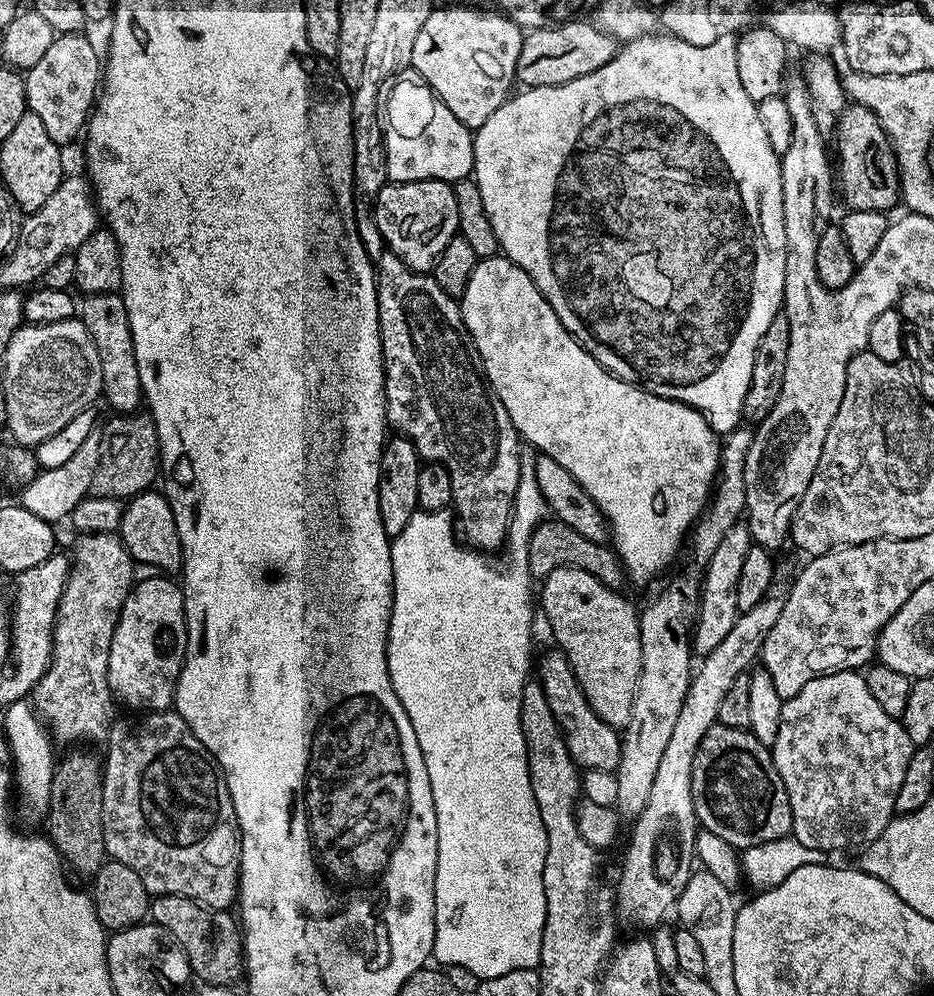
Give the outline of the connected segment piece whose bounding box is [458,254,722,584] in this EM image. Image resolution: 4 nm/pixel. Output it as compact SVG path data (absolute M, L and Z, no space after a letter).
M503 254L477 259L474 270L466 282L466 290L458 298L458 303L466 330L472 335L472 341L480 355L480 361L484 364L484 374L488 377L488 384L495 390L502 406L506 406L506 414L510 414L510 422L514 422L516 431L527 443L529 440L537 448L535 451L539 455L554 458L554 462L566 466L566 470L570 470L570 474L574 474L574 478L578 478L578 482L582 482L582 490L586 490L586 494L590 494L590 498L594 498L594 502L598 502L602 514L608 519L610 540L614 545L617 557L624 563L627 579L631 583L633 580L636 584L644 584L651 576L656 576L659 572L665 571L664 573L667 573L669 571L667 568L671 566L672 559L679 554L680 547L683 544L685 547L696 521L700 519L704 509L708 507L716 478L720 475L722 440L717 432L709 426L708 417L703 416L697 408L691 408L677 400L662 398L658 394L641 388L639 384L631 384L622 378L618 378L614 373L606 371L568 333L566 326L562 326L562 322L558 318L558 314L554 314L550 302L546 302L546 298L542 298L538 286L534 286L530 274L526 274L526 270L519 268L515 262Z

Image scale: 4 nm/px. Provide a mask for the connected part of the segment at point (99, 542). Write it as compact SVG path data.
M89 532L79 537L80 541L73 546L70 551L70 567L68 570L68 581L62 590L62 596L56 607L56 621L52 627L52 657L48 662L48 669L42 674L42 678L32 689L30 693L30 703L35 709L37 716L46 725L53 741L68 744L64 746L76 746L79 740L100 740L100 742L107 741L108 730L112 727L114 713L112 713L112 704L114 705L114 697L110 686L108 685L108 663L110 662L110 642L114 638L114 630L116 623L120 617L120 608L126 602L129 592L132 591L134 585L130 578L130 570L134 563L131 554L126 550L124 543L120 541L119 535L110 532Z

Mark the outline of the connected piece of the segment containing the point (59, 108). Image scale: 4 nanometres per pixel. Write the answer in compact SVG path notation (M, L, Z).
M79 32L57 34L43 58L23 73L28 111L38 114L46 134L61 146L81 139L102 88L102 56L86 37Z

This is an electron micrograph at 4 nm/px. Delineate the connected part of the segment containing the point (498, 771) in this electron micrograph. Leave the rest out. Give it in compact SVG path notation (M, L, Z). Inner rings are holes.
M528 454L520 458L520 481L512 503L512 521L508 523L508 539L500 561L491 555L465 546L454 535L454 516L447 512L421 512L417 510L406 522L406 530L391 541L392 546L392 613L388 623L388 673L398 694L398 702L414 726L422 758L426 762L426 774L430 774L430 790L434 794L434 810L438 818L438 866L434 878L434 946L432 956L440 966L453 964L464 966L480 980L498 978L498 974L510 974L510 970L536 968L540 962L540 943L546 922L546 894L542 886L542 866L546 862L546 830L542 826L542 814L538 814L538 802L534 802L534 790L530 790L528 769L528 743L520 725L520 699L522 689L530 679L528 667L533 667L532 626L528 623L528 543L530 534L549 515L542 490L538 490L534 478L534 459Z

